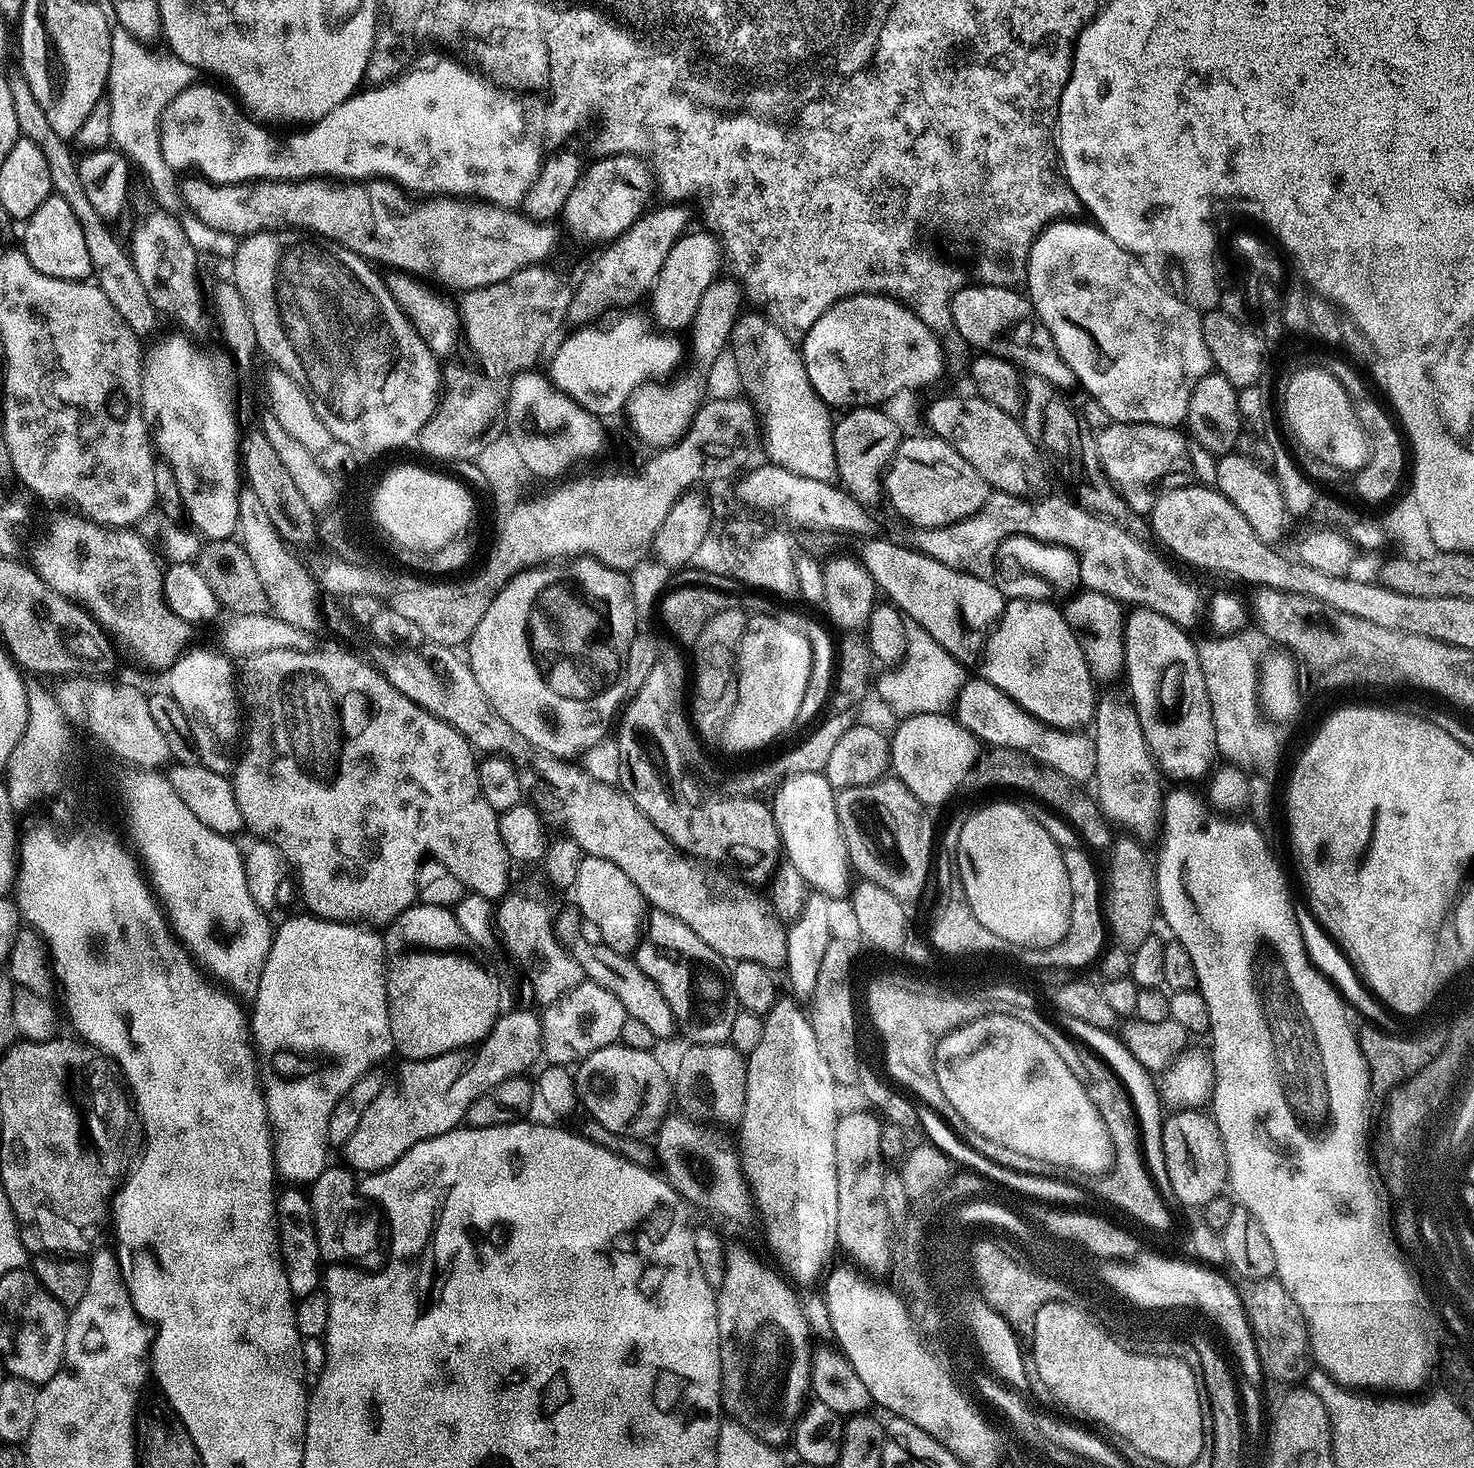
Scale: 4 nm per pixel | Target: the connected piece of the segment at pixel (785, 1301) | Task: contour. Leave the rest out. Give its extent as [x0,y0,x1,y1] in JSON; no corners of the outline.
[716,1251,810,1446]

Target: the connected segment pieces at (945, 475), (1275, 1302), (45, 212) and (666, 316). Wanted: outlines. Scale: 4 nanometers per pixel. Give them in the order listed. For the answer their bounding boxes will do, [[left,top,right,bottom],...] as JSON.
[[882,434,990,528],[1237,1278,1314,1386],[22,194,92,280],[650,230,722,329]]

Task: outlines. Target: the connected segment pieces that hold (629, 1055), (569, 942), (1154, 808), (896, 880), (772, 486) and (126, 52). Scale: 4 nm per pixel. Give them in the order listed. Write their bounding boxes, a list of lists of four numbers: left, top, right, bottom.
[[574,1043,674,1138],[554,906,678,1042],[1091,691,1162,834],[836,778,934,902],[735,464,876,538],[106,26,198,210]]

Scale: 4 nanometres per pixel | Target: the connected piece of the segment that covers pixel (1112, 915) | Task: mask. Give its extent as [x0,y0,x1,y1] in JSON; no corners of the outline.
[1102,834,1158,950]

